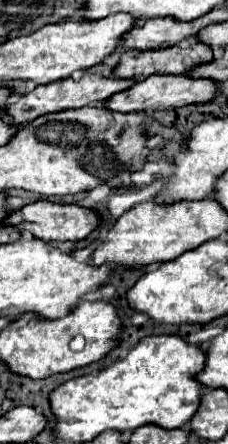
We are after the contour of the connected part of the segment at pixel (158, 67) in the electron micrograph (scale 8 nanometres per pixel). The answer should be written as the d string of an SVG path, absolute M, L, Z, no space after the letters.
M204 43L158 51L124 51L114 75L120 79L144 79L150 75L186 75L196 65L208 63L212 49Z

